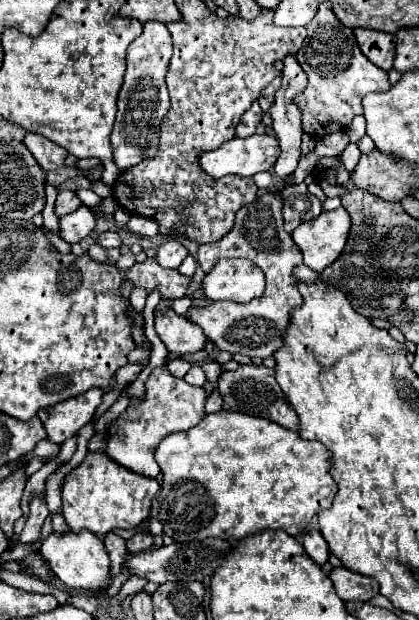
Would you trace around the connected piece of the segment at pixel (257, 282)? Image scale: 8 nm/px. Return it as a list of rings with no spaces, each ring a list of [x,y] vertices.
[[[219,259],[217,265],[207,273],[203,279],[203,293],[211,301],[237,301],[237,303],[249,303],[253,299],[259,299],[265,291],[265,275],[263,271],[245,259]]]

